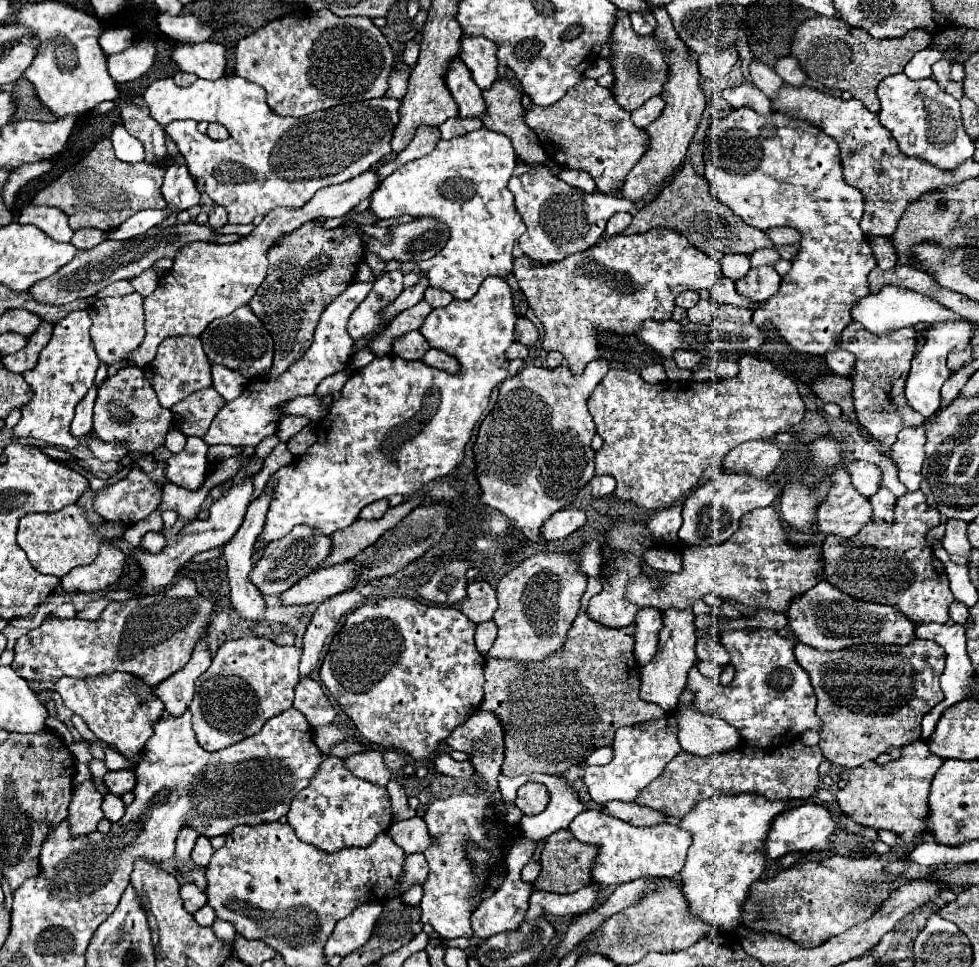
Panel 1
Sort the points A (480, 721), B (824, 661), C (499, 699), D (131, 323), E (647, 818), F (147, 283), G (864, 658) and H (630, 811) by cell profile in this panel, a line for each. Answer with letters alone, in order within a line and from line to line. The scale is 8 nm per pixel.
A
B G
C
D
E H
F

